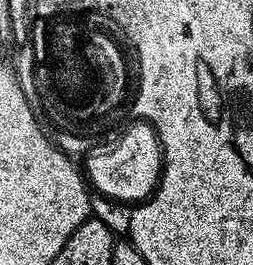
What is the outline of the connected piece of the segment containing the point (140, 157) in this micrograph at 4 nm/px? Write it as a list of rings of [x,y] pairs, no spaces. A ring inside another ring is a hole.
[[[141,120],[129,125],[121,134],[120,140],[102,152],[94,153],[84,163],[89,185],[111,201],[122,204],[134,204],[151,197],[159,185],[160,172],[163,169],[163,151],[156,130]]]

